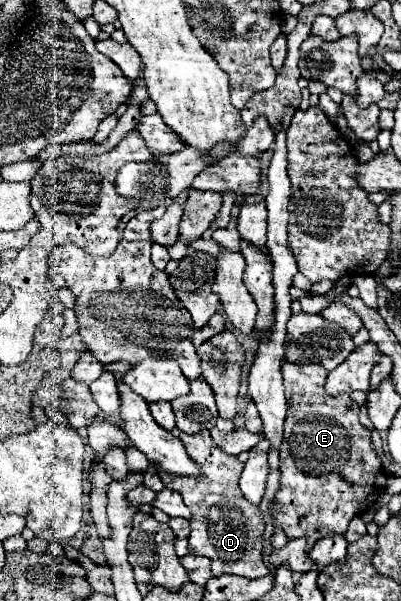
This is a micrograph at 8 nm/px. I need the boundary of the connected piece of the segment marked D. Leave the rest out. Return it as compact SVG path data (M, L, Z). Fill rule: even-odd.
M199 431L195 435L181 433L179 439L187 447L189 457L203 467L203 477L179 477L159 469L159 475L165 487L175 489L185 499L185 505L191 509L191 535L189 545L193 555L205 555L211 559L213 575L241 575L247 579L265 577L269 573L267 565L261 559L261 541L263 541L263 517L257 505L245 501L239 491L239 477L243 463L237 457L223 453L211 439L209 431Z

